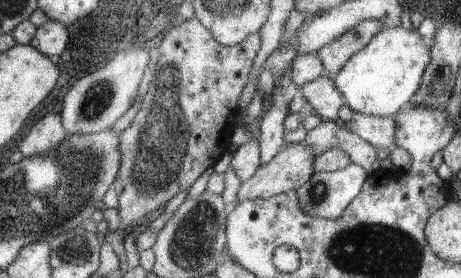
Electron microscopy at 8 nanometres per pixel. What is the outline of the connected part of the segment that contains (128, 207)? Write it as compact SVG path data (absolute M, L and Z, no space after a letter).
M195 18L169 30L159 46L159 59L154 71L153 84L148 86L141 108L130 126L120 134L121 172L113 184L119 197L119 210L114 214L115 227L123 240L146 217L163 208L171 198L188 190L207 168L213 168L229 151L237 116L239 98L249 82L249 75L257 68L257 56L262 44L260 32L249 35L243 43L232 47L219 44L213 35Z

